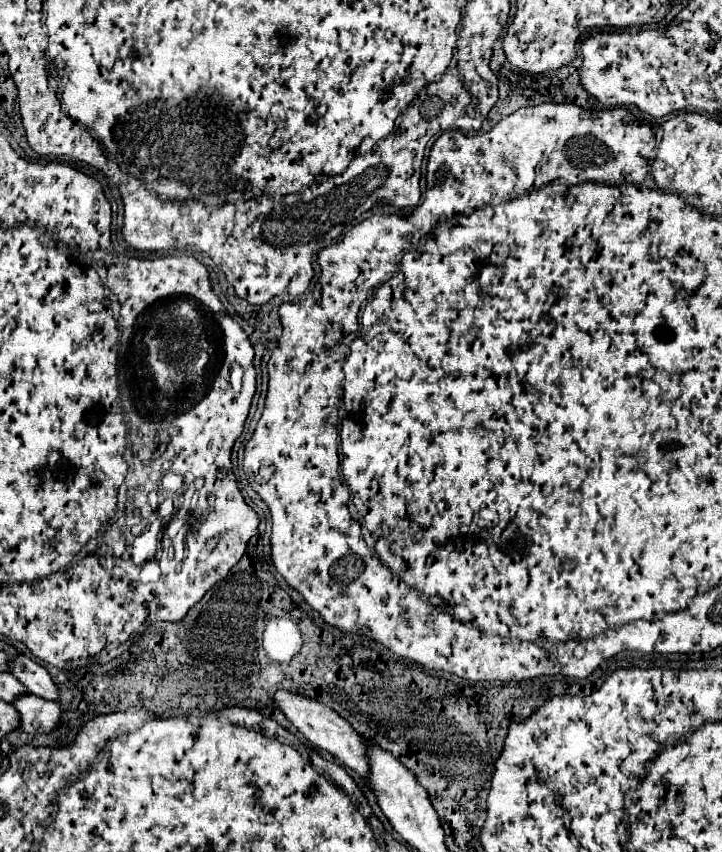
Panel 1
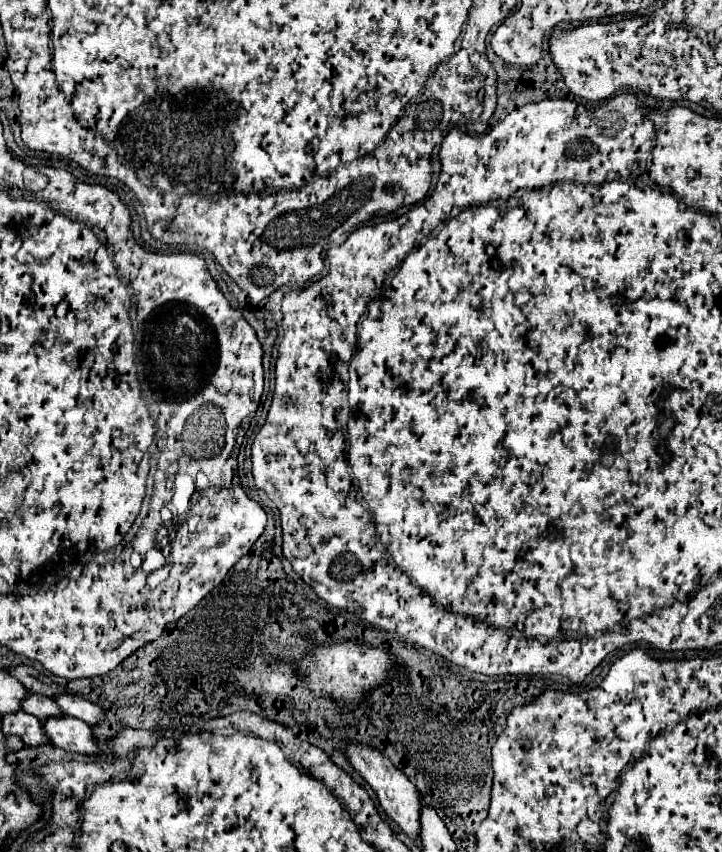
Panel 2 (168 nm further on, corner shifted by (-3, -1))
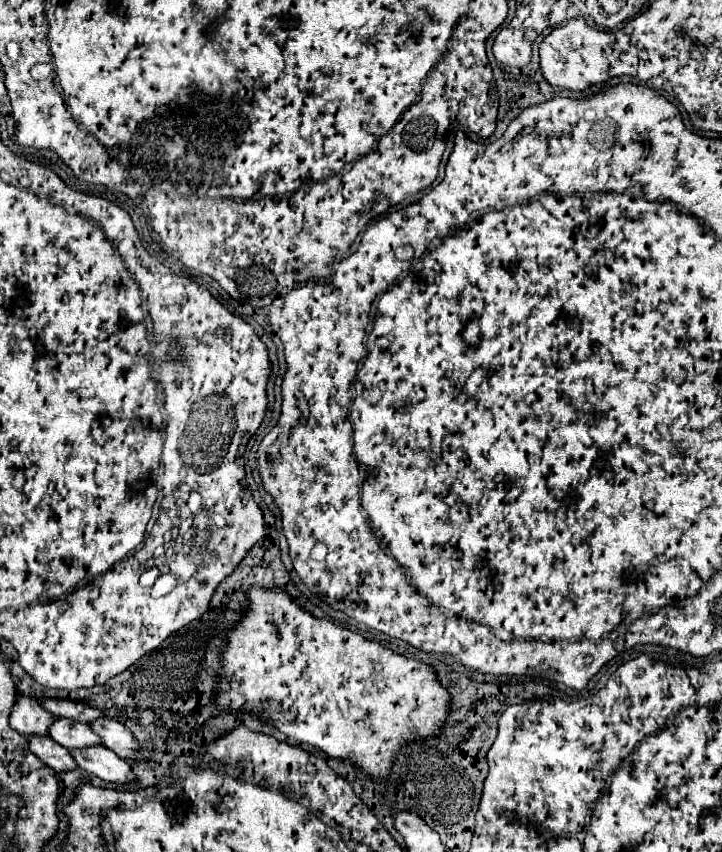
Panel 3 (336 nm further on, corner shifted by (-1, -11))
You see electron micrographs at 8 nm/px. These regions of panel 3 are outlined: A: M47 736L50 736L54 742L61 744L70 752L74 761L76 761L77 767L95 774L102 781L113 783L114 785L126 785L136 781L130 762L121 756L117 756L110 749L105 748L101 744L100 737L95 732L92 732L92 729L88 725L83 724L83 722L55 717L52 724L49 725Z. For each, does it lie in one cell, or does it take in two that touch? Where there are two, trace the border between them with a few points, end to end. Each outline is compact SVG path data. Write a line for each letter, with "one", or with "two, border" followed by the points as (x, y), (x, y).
A: two, border (100, 744), (94, 743), (83, 748), (73, 747), (68, 750)

